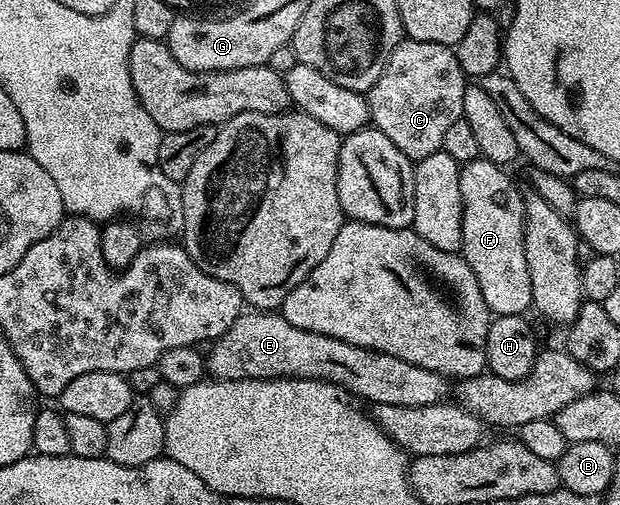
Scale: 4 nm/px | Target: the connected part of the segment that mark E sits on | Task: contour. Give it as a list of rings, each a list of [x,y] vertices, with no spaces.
[[[249,310],[242,314],[207,352],[207,372],[214,380],[279,380],[294,376],[300,380],[326,380],[340,384],[354,397],[362,396],[373,406],[431,406],[450,395],[451,384],[435,370],[411,366],[395,354],[383,354],[291,326],[277,310]]]

